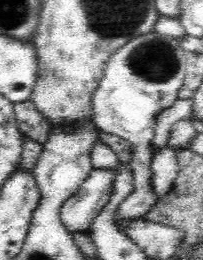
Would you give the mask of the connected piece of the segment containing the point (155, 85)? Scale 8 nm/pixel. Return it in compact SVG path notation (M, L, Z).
M155 30L137 36L110 56L104 66L103 79L93 94L93 124L99 131L127 140L132 145L130 168L133 173L133 192L115 214L115 222L125 236L126 222L143 217L158 202L156 192L153 191L152 168L149 167L151 141L154 139L157 117L180 100L179 90L185 84L187 73L186 54L179 39L161 35Z

